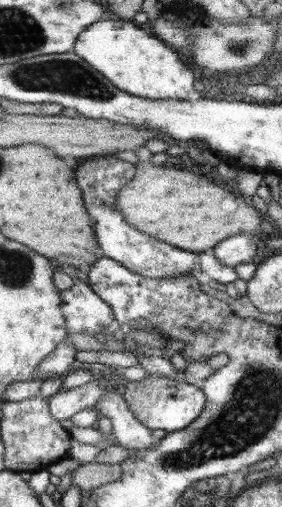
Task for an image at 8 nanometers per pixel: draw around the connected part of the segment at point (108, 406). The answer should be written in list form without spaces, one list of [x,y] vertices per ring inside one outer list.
[[[110,391],[110,395],[106,395],[96,409],[102,415],[110,417],[118,445],[132,451],[152,449],[160,442],[154,437],[152,429],[136,418],[122,391]]]

